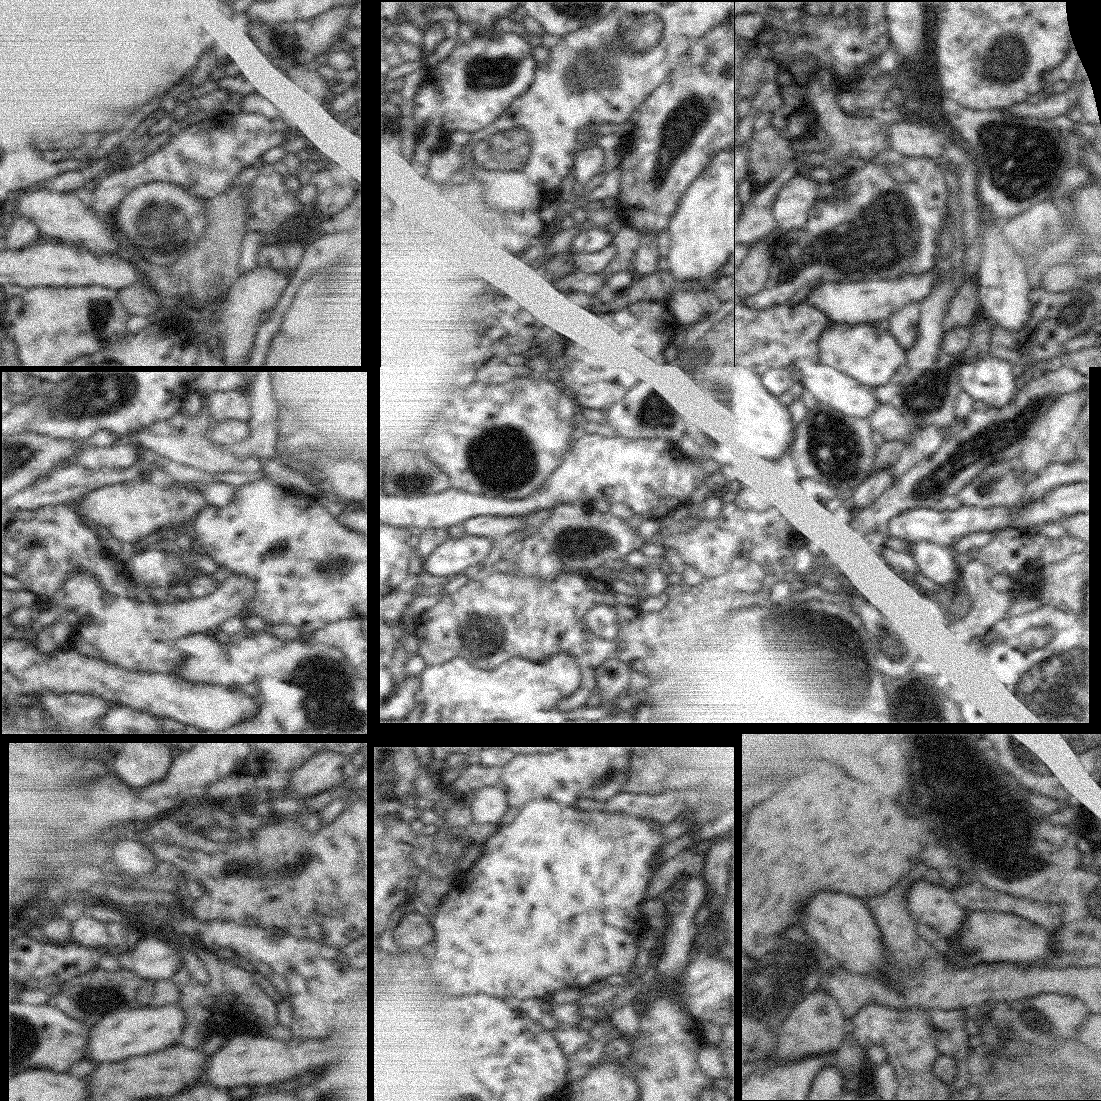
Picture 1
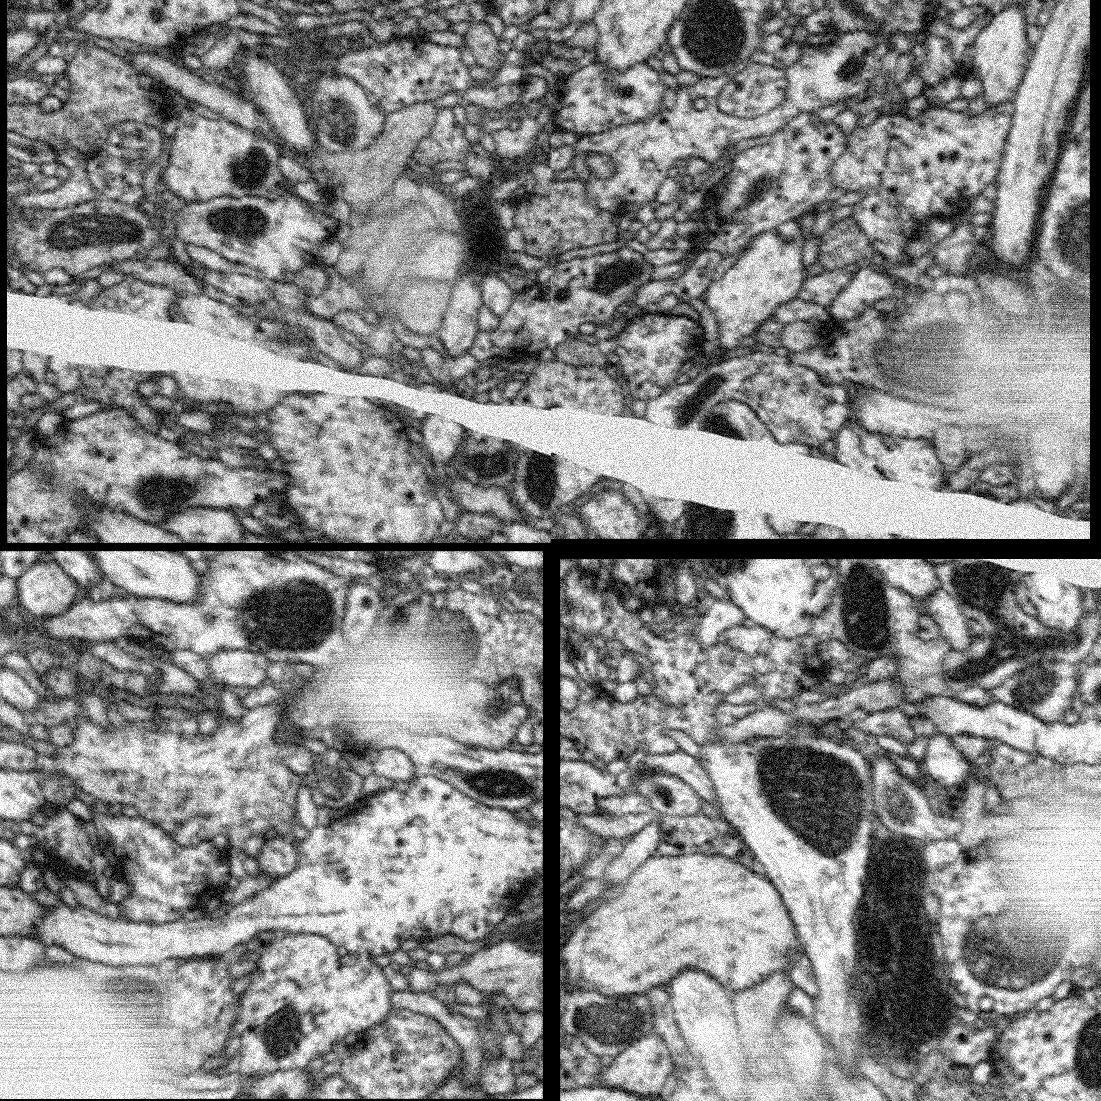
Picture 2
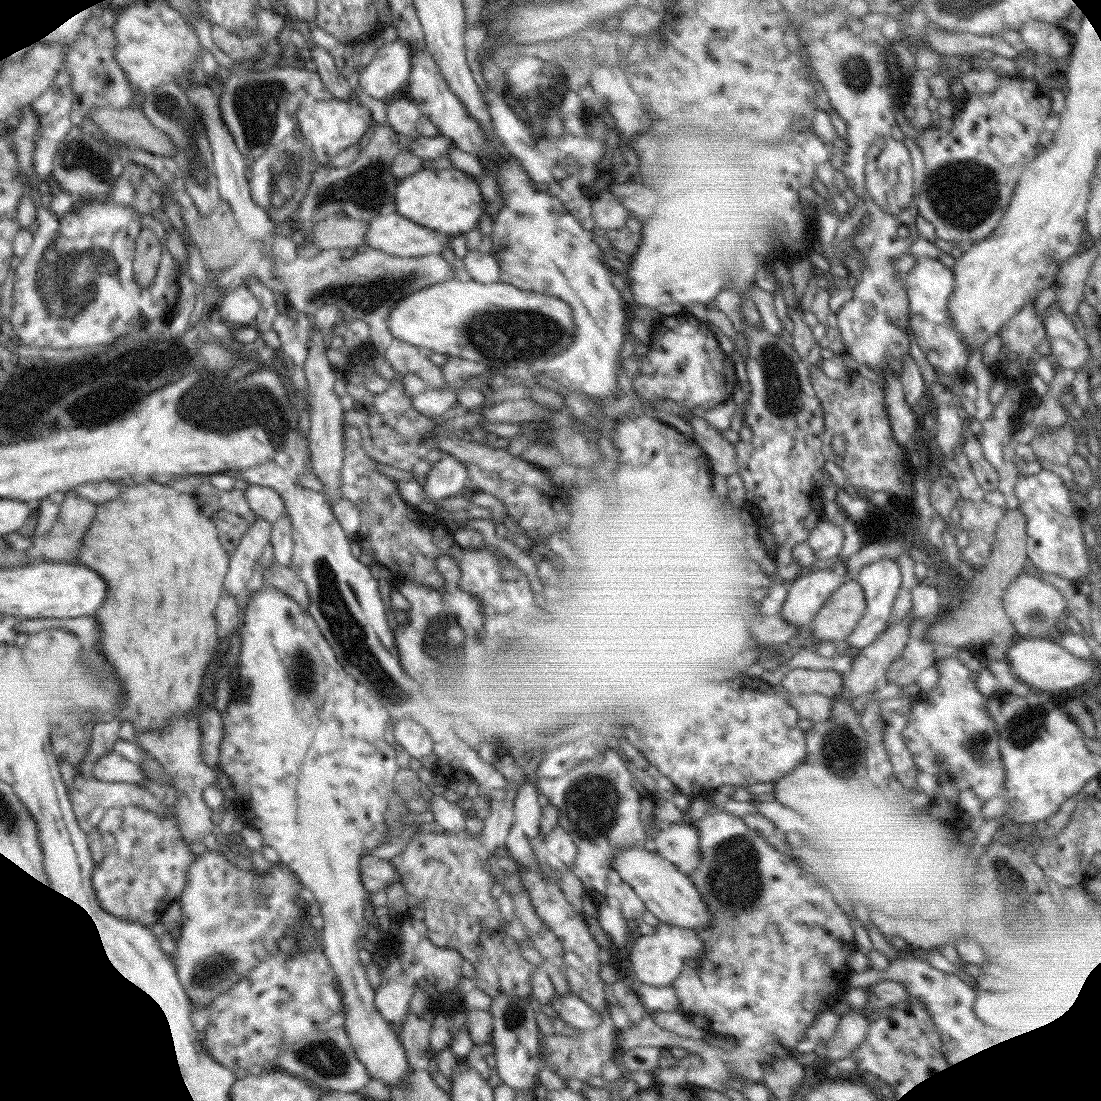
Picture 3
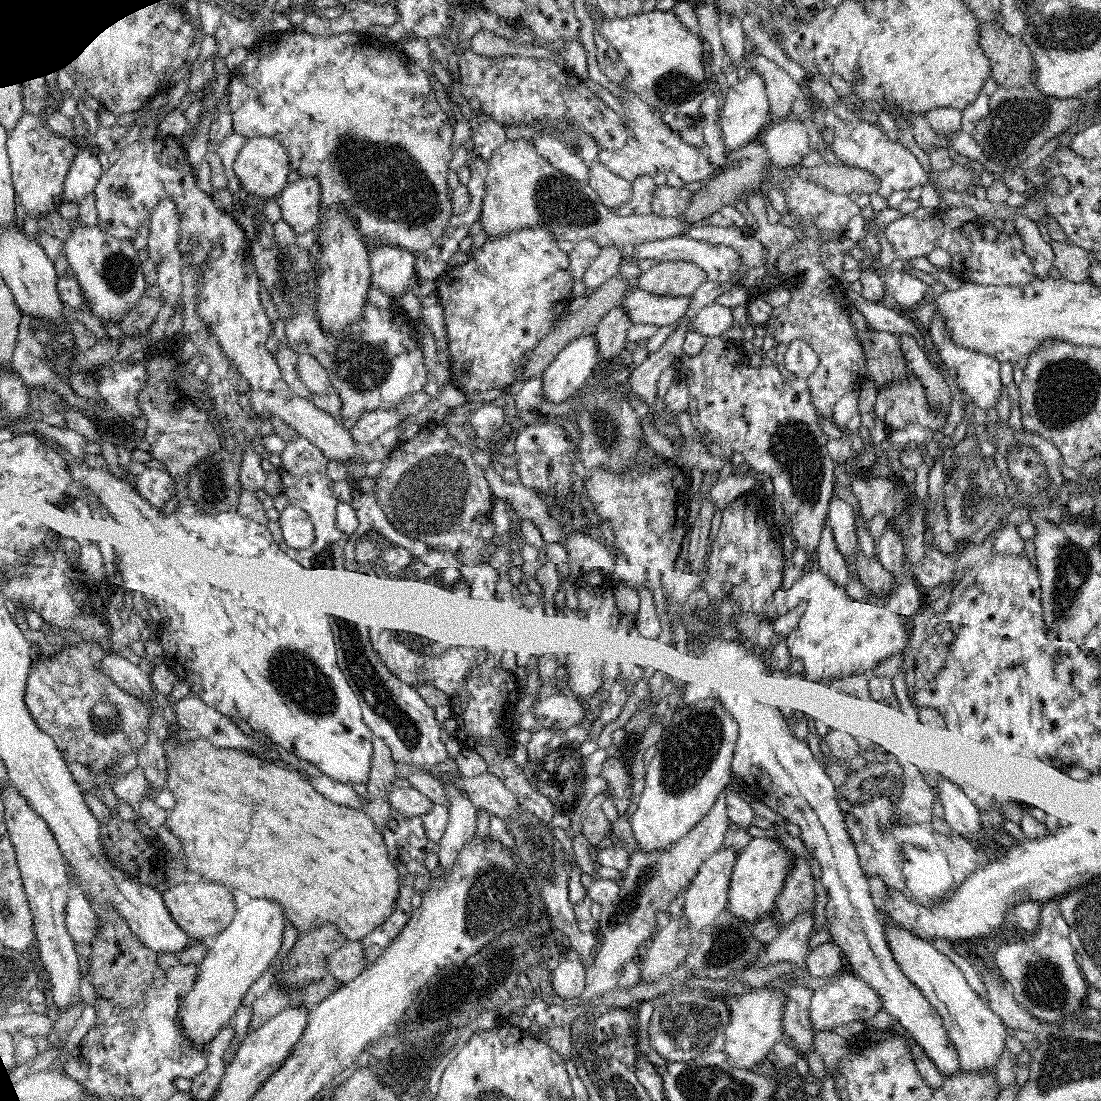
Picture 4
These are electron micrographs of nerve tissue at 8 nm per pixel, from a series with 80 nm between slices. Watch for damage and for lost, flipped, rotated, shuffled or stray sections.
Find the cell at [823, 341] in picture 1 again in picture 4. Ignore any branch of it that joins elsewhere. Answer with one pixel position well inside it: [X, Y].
[754, 880]

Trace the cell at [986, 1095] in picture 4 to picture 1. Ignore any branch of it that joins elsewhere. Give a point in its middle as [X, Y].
[1095, 211]

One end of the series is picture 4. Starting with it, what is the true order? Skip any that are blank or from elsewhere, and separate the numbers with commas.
4, 3, 2, 1

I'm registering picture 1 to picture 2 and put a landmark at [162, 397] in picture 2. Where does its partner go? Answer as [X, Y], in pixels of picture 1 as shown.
[114, 555]

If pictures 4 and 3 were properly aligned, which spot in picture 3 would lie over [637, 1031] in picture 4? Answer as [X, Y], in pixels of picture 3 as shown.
[251, 210]

